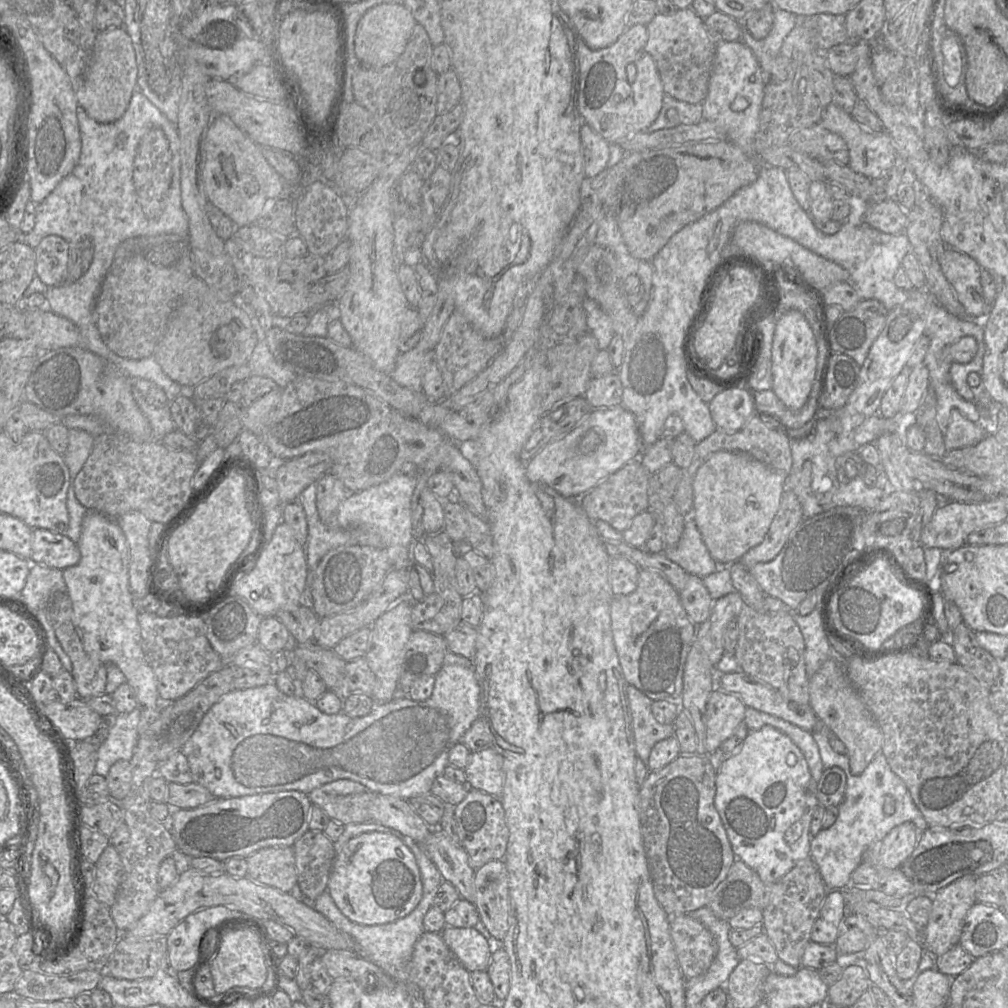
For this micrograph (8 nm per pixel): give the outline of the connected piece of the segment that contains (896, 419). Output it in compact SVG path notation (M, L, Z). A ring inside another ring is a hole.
M912 289L906 301L888 309L883 329L861 365L858 385L849 396L845 407L827 417L817 419L812 432L806 438L790 438L792 467L786 475L786 488L797 496L804 518L842 506L858 506L871 510L870 508L875 508L881 500L893 492L890 484L889 490L866 485L862 477L858 477L858 464L852 459L844 460L844 475L844 467L839 467L833 456L841 453L858 454L862 446L874 443L880 436L884 434L904 436L906 431L916 424L914 413L900 411L893 418L885 418L879 415L879 408L882 397L893 380L904 369L923 364L929 348L929 336L925 334L925 327L930 301L935 300L925 289ZM827 456L831 457L832 461L830 467L824 468L821 463ZM835 469L838 472L837 478L832 473Z

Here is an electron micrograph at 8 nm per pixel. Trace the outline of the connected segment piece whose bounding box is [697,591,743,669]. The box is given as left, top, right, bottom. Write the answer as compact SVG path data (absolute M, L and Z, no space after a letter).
M737 591L716 599L708 619L698 624L697 641L713 665L713 669L726 653L723 634L727 625L739 614L742 601Z

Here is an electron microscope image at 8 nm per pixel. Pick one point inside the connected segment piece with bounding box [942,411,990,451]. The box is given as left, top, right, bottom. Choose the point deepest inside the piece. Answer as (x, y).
(959, 433)

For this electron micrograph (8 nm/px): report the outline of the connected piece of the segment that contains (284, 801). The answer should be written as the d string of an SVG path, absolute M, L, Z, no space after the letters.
M299 791L216 798L198 808L176 810L170 831L178 849L187 856L225 862L233 857L247 858L263 848L293 846L309 831L312 807L308 795Z

